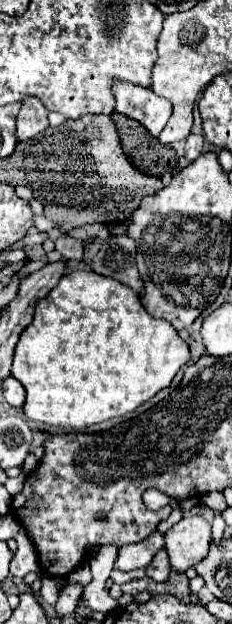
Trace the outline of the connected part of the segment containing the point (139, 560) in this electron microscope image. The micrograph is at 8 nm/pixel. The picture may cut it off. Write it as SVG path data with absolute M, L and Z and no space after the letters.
M154 531L144 541L122 545L118 549L118 557L114 561L114 569L118 569L118 571L132 571L132 569L146 567L150 563L150 559L160 549L164 549L164 535Z

